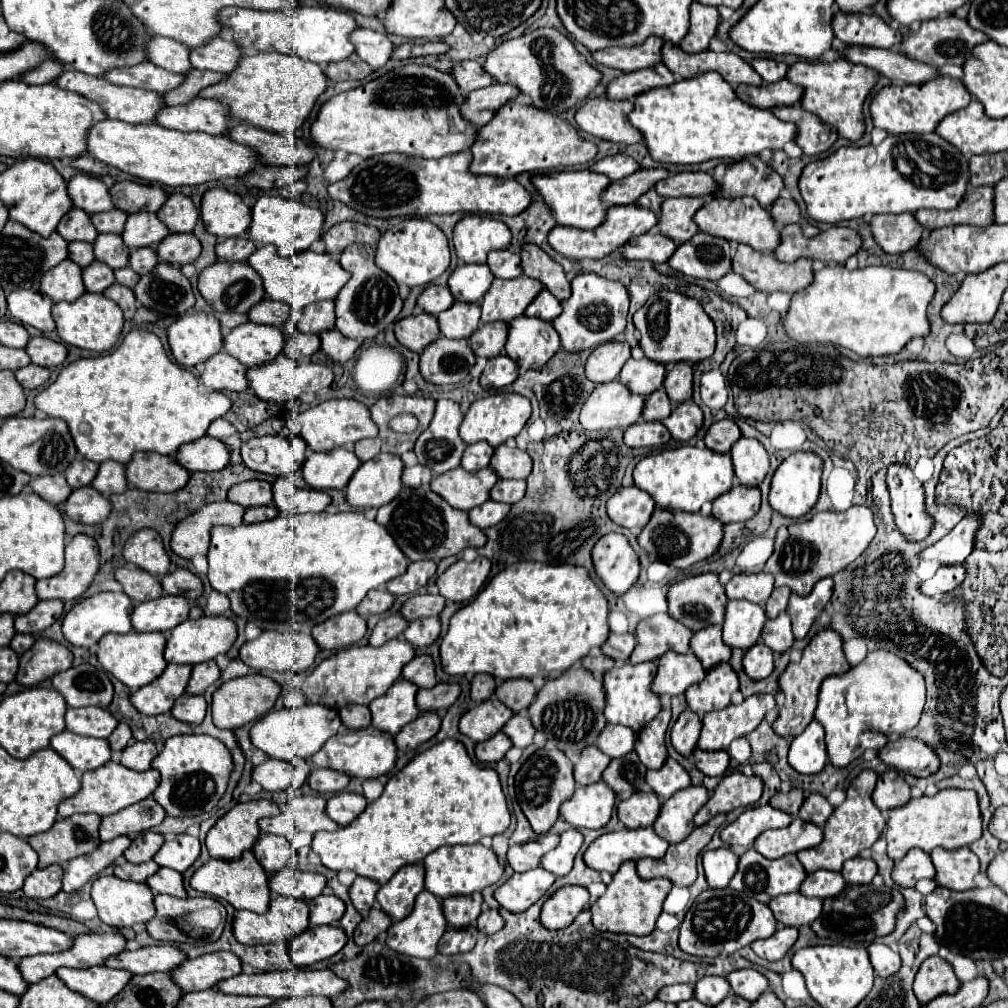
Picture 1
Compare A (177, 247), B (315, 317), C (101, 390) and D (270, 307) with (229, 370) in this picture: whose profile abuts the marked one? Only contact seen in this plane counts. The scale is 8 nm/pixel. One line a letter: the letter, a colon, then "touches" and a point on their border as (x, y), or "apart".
A: apart
B: apart
C: touches (209, 390)
D: apart

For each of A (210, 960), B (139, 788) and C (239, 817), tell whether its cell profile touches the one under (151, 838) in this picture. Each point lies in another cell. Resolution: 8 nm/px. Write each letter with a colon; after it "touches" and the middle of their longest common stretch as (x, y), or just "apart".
A: apart
B: apart
C: apart

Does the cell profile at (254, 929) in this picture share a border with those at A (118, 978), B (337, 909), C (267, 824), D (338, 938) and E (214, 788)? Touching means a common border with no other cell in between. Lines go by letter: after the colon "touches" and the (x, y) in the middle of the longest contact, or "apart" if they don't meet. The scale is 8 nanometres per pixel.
A: apart
B: touches (309, 912)
C: apart
D: touches (299, 933)
E: apart

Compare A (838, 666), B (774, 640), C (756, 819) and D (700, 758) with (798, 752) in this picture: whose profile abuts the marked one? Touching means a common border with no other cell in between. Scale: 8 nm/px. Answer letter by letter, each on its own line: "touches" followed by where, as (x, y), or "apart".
A: touches (802, 730)
B: apart
C: apart
D: apart

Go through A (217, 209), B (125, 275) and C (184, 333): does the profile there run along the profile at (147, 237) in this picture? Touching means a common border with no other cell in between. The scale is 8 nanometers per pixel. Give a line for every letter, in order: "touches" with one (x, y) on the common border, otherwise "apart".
A: apart
B: apart
C: apart

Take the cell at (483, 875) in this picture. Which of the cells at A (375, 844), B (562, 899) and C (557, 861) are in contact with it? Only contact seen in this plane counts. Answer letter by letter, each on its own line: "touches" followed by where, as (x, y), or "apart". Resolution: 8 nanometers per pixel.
A: touches (449, 844)
B: apart
C: apart

